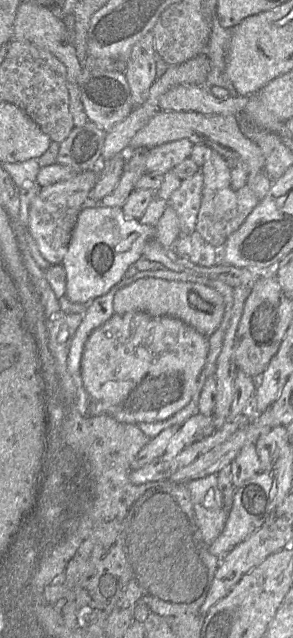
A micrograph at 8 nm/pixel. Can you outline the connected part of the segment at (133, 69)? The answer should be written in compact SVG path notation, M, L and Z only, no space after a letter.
M152 30L132 47L125 64L125 77L130 87L133 108L136 108L145 102L150 87L157 79Z

